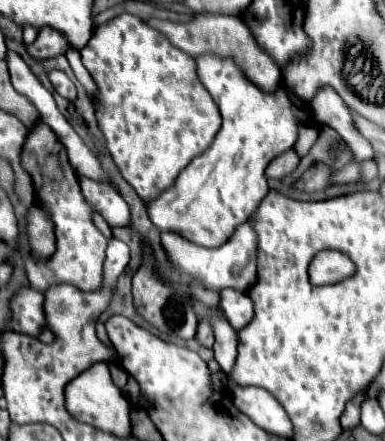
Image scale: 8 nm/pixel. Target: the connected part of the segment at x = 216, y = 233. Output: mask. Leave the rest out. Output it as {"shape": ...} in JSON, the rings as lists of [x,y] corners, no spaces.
{"shape":[[[205,54],[205,56],[197,58],[197,66],[199,66],[199,80],[203,82],[203,86],[207,88],[207,92],[213,96],[213,100],[217,102],[217,106],[221,110],[223,126],[217,132],[213,144],[203,154],[193,158],[191,164],[181,172],[175,186],[161,192],[161,196],[157,196],[155,200],[145,202],[145,206],[147,206],[147,214],[149,214],[151,222],[161,232],[177,232],[199,246],[217,248],[223,242],[227,242],[227,238],[233,234],[233,230],[239,224],[243,224],[245,220],[251,218],[251,214],[259,208],[261,200],[269,194],[265,168],[269,166],[269,162],[275,156],[279,156],[295,146],[299,124],[309,122],[311,110],[297,96],[293,102],[285,88],[279,88],[279,92],[275,92],[275,94],[261,92],[257,86],[247,82],[243,72],[239,72],[239,68],[235,68],[235,64],[231,60],[219,60],[217,56]]]}

